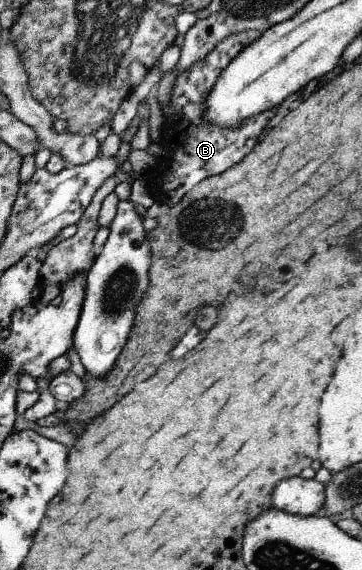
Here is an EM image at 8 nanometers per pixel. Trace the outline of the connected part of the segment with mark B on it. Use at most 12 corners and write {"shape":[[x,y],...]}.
{"shape":[[260,36],[223,38],[174,80],[161,161],[137,177],[176,204],[257,144],[277,107],[222,128],[203,119],[226,65]]}

